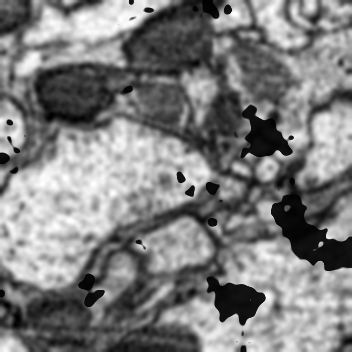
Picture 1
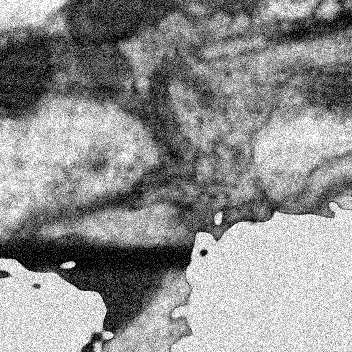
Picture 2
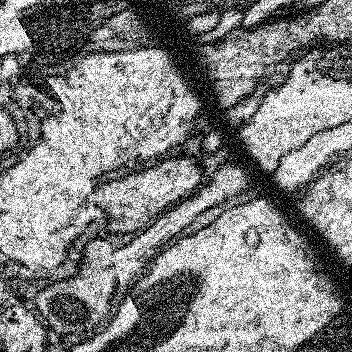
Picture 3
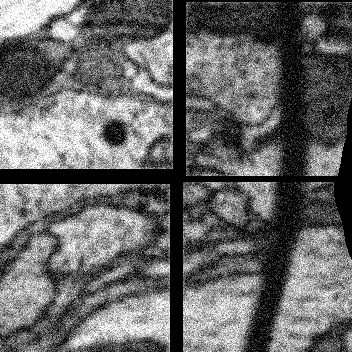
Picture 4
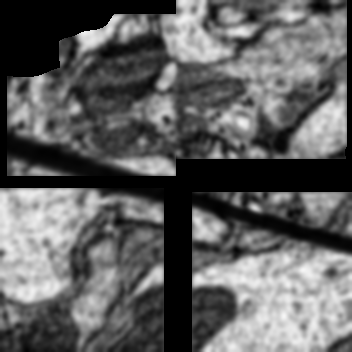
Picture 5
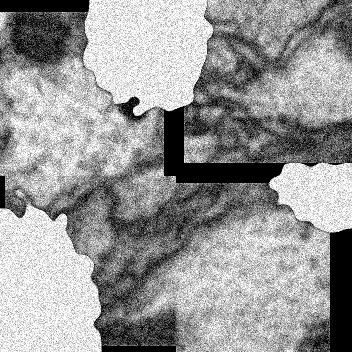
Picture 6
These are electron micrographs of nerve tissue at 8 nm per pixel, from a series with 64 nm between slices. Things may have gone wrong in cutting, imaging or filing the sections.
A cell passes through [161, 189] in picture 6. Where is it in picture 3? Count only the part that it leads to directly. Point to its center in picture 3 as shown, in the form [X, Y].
[136, 198]

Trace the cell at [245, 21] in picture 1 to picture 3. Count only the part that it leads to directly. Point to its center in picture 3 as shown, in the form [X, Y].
[230, 21]

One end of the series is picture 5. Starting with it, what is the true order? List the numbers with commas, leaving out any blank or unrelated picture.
5, 1, 2, 3, 4, 6

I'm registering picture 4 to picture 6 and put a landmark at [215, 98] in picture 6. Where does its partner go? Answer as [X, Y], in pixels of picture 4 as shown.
[190, 167]

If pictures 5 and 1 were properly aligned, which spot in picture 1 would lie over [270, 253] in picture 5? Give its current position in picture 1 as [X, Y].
[259, 248]

